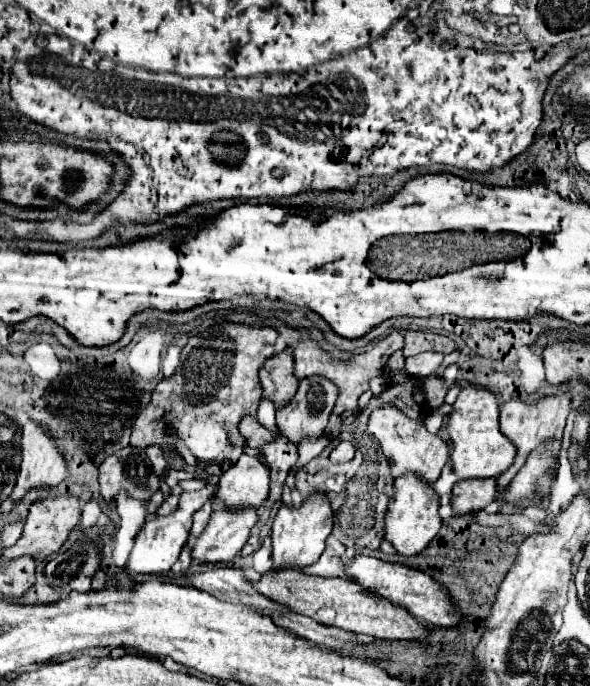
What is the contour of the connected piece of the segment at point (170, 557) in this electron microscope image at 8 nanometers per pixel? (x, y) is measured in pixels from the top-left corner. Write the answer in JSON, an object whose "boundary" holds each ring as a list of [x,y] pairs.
{"boundary":[[[205,484],[205,488],[197,490],[197,492],[187,492],[179,496],[179,508],[175,514],[171,516],[159,516],[159,514],[147,514],[141,532],[137,534],[137,542],[129,554],[127,560],[127,574],[133,580],[137,574],[161,574],[171,570],[171,566],[177,562],[181,548],[185,546],[189,532],[191,532],[191,524],[193,524],[193,514],[197,510],[201,510],[201,506],[207,500],[213,500],[217,496],[217,486],[215,484]]]}

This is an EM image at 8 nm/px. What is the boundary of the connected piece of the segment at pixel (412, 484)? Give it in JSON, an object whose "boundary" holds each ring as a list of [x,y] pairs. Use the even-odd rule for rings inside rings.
{"boundary":[[[403,474],[395,480],[395,496],[389,504],[385,516],[385,538],[395,546],[395,550],[403,556],[419,554],[439,532],[441,516],[439,516],[439,496],[429,482],[425,482],[417,474]]]}

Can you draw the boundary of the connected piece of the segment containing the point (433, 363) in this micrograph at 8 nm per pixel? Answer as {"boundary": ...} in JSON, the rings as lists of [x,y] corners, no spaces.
{"boundary":[[[423,352],[417,356],[409,356],[405,360],[405,368],[411,376],[419,376],[419,378],[427,378],[431,374],[437,372],[437,368],[443,362],[443,354],[437,352]]]}

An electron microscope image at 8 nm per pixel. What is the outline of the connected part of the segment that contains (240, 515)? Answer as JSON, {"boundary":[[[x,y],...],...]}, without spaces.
{"boundary":[[[217,508],[203,534],[197,538],[193,558],[199,562],[231,562],[245,546],[253,526],[257,524],[257,508]]]}

